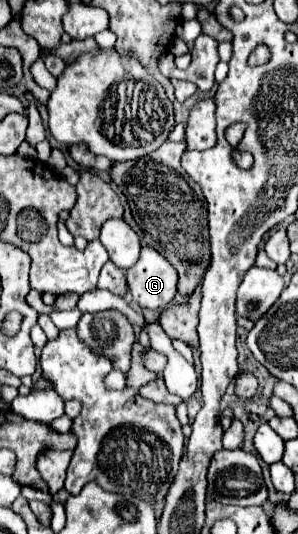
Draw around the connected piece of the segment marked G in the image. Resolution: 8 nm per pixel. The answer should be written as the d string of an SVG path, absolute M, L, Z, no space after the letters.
M143 247L139 261L127 269L127 285L143 309L165 309L177 291L177 271L153 247Z

